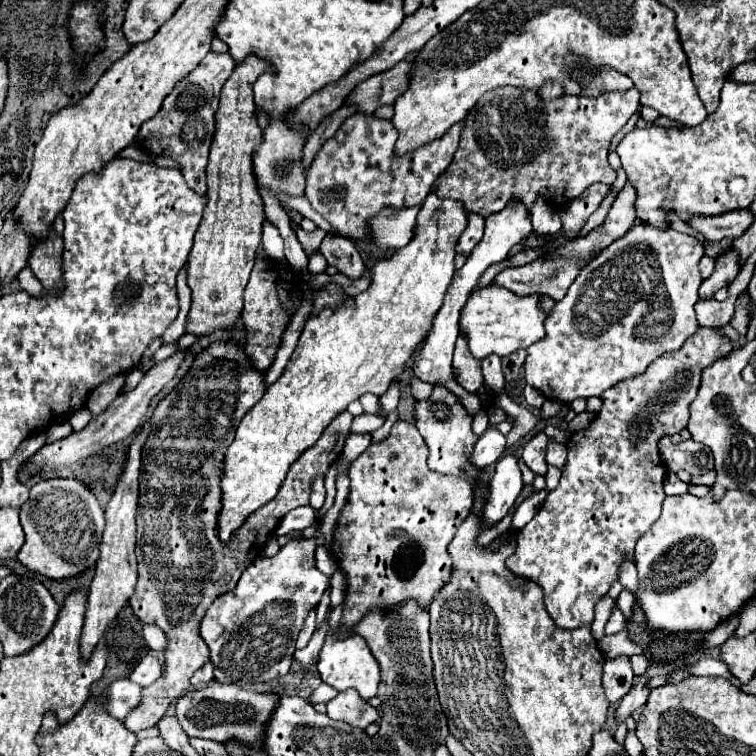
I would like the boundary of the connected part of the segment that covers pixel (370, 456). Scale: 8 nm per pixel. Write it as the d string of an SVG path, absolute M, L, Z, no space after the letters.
M397 421L383 443L369 445L369 449L353 461L349 479L351 491L339 513L329 551L347 577L341 625L351 631L367 613L377 609L393 611L409 599L415 599L419 607L431 605L435 593L451 577L451 555L447 553L447 545L471 513L473 487L467 479L433 473L427 467L427 445L423 437L415 425L407 421Z

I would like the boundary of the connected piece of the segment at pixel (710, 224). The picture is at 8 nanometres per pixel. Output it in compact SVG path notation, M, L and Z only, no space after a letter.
M737 209L735 213L725 213L723 217L695 217L691 227L701 231L709 241L737 239L741 237L755 221L751 209Z

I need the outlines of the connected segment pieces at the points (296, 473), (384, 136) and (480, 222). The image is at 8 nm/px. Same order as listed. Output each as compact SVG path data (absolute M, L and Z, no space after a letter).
M215 341L205 349L201 355L193 359L191 369L187 375L179 381L179 385L157 405L151 417L151 431L147 441L143 443L141 453L141 475L139 475L139 507L137 507L137 561L139 561L139 581L137 589L129 601L133 613L143 621L157 625L167 635L167 645L163 649L165 655L165 671L155 681L155 685L149 685L141 691L141 703L123 719L123 725L131 733L139 733L143 729L155 727L157 721L167 713L169 705L183 697L183 693L189 687L191 675L209 663L207 645L203 645L203 639L199 637L199 621L205 617L205 611L209 605L219 597L235 589L241 573L247 565L251 565L257 557L267 539L273 535L275 527L281 523L281 519L295 507L309 505L311 497L311 483L315 477L325 477L327 469L343 451L345 439L353 433L351 423L353 415L349 411L343 411L335 423L329 425L329 429L323 433L323 441L335 441L335 451L321 451L317 445L307 449L295 465L291 465L287 479L283 481L275 501L269 501L267 507L257 509L247 521L231 535L231 541L227 545L219 545L219 539L215 537L215 525L217 525L217 511L219 511L219 469L223 463L223 449L231 445L235 439L235 429L243 415L253 407L253 403L263 395L263 375L257 371L251 371L251 363L247 361L241 347L237 347L235 341Z
M359 111L347 117L337 133L327 139L315 155L311 167L307 169L305 197L335 229L347 237L359 239L361 243L369 243L367 219L371 219L373 213L379 213L379 209L385 207L405 209L425 201L435 179L453 161L461 125L463 121L429 145L423 145L407 155L395 155L395 141L399 133L391 121Z
M477 213L467 215L467 227L461 233L459 241L455 243L455 251L459 255L467 255L467 257L471 255L471 249L475 249L475 245L483 237L483 225L485 225L485 219L481 215L477 215Z

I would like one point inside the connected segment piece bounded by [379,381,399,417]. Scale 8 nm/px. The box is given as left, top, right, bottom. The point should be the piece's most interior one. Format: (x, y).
(390, 398)

